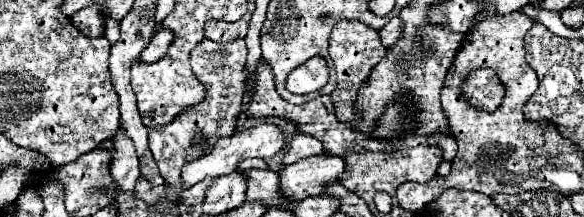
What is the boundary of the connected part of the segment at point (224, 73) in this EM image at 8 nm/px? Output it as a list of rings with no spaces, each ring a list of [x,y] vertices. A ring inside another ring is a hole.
[[[203,39],[199,45],[195,45],[191,51],[191,69],[195,77],[201,83],[205,83],[207,99],[199,103],[199,107],[179,115],[179,119],[163,127],[163,131],[149,133],[149,149],[153,153],[153,159],[165,183],[177,193],[177,199],[183,193],[181,167],[203,157],[207,151],[211,151],[211,147],[221,137],[229,137],[235,131],[235,115],[239,113],[239,99],[241,99],[243,81],[245,81],[245,75],[243,75],[245,59],[247,59],[245,39],[235,39],[229,43],[217,43],[211,39]],[[201,49],[207,57],[201,57]]]

